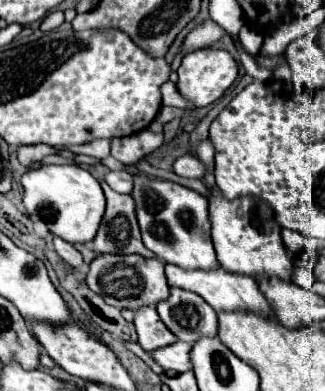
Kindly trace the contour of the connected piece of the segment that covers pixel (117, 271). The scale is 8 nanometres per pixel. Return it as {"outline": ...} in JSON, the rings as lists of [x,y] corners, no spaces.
{"outline":[[[99,255],[87,273],[87,285],[93,293],[101,295],[107,305],[117,309],[131,309],[137,311],[141,305],[157,305],[169,297],[169,285],[165,279],[161,259],[145,259],[139,255]]]}

